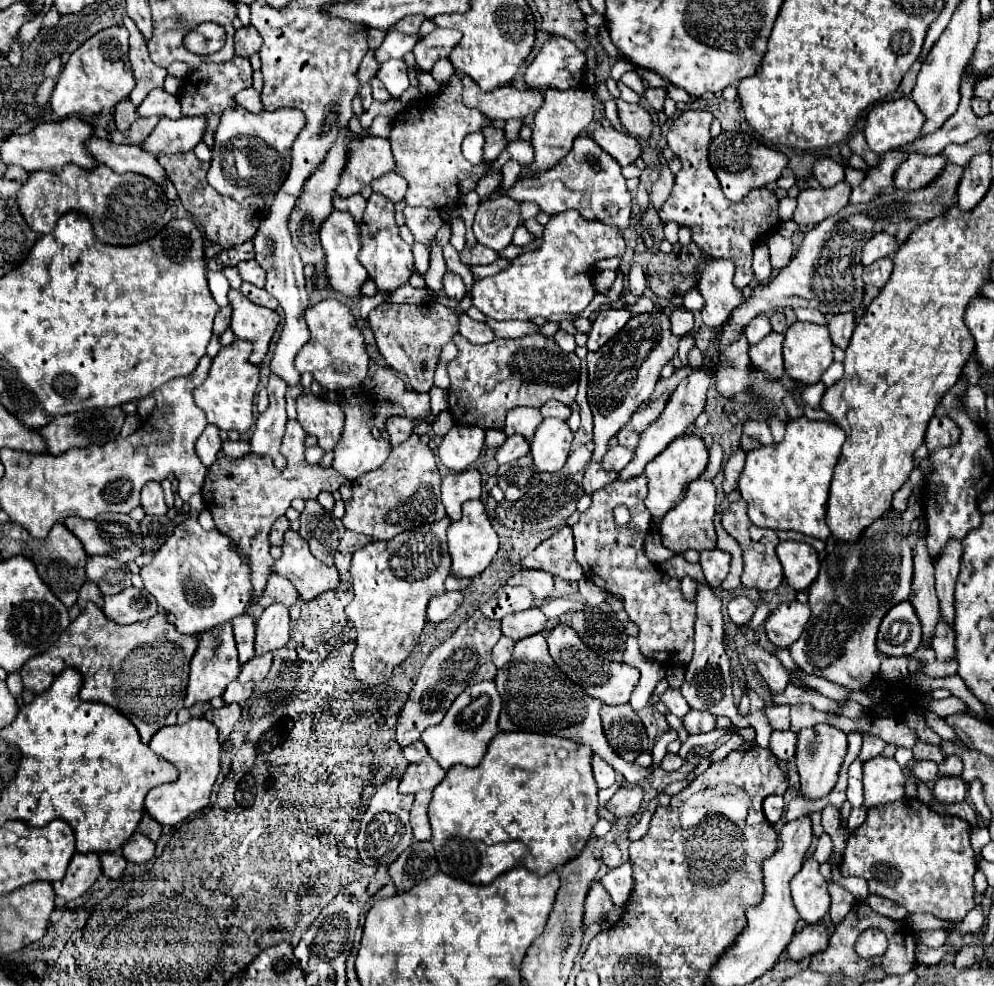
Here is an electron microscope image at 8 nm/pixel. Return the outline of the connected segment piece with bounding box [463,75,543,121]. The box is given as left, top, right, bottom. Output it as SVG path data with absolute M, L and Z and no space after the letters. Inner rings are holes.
M463 75L463 103L479 109L491 119L525 119L541 109L543 93L531 89L519 91L511 85L483 93L469 75Z

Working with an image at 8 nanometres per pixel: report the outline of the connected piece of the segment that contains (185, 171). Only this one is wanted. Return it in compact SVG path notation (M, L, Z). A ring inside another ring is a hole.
M193 151L179 153L179 155L159 153L157 161L161 163L161 167L167 171L169 179L173 181L183 207L195 217L195 221L199 223L199 227L203 229L205 237L211 243L217 243L217 245L229 249L233 245L241 245L241 243L253 239L253 235L257 233L257 227L261 225L261 221L265 217L265 203L261 197L247 197L245 201L237 203L237 201L217 193L205 179L209 163L199 161Z

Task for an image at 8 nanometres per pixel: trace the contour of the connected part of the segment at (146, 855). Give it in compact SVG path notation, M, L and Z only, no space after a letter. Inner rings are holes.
M139 831L133 833L133 837L123 847L123 857L129 863L141 865L141 863L147 863L153 855L155 855L155 843L149 837L141 835Z

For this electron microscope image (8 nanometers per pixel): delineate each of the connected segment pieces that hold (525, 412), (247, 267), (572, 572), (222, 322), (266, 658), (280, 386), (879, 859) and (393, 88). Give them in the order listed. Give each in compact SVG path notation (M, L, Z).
M521 407L521 409L511 409L507 413L507 421L505 421L505 433L507 435L523 435L527 441L531 441L537 425L543 421L539 409L529 409L529 407Z
M255 259L241 261L241 265L237 265L237 269L239 269L243 281L249 281L249 283L253 283L257 287L265 285L265 269Z
M569 525L559 527L555 535L545 539L531 551L527 557L521 559L523 569L541 569L547 571L563 581L579 581L583 579L583 569L575 561L575 545L573 533Z
M225 307L217 313L215 325L213 325L213 335L221 335L227 327L231 325L231 307Z
M271 653L261 655L261 657L253 657L253 659L249 659L249 661L241 667L241 673L239 673L237 679L239 679L241 683L247 683L247 681L259 683L259 681L265 679L269 667L271 667Z
M269 377L269 407L259 415L255 423L255 437L251 437L251 453L253 455L269 455L277 468L283 469L287 464L285 457L279 452L281 437L285 433L285 381L279 377Z
M903 797L889 805L869 807L867 819L861 827L851 831L847 847L841 859L841 875L857 875L869 883L869 893L895 901L909 913L931 913L943 921L961 921L969 909L973 909L973 875L977 871L975 853L969 843L971 827L959 817L937 815L919 799Z
M385 61L385 63L381 63L381 67L377 71L377 79L385 85L385 89L393 97L399 97L409 87L405 61Z

